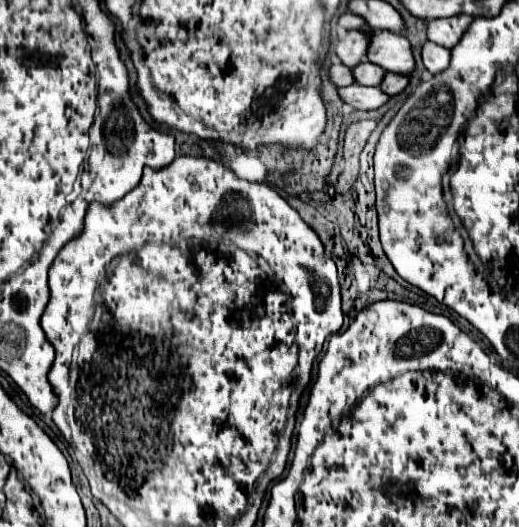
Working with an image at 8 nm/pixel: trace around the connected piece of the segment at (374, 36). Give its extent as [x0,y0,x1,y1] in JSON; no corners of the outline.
[361,25,415,75]

